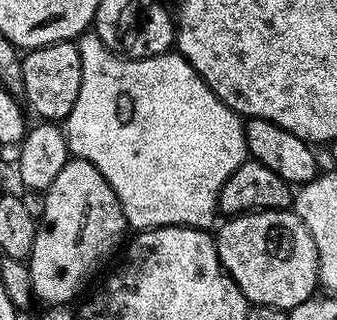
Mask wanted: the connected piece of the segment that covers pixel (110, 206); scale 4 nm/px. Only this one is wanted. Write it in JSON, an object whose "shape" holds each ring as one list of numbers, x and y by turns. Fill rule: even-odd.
{"shape":[[76,157,67,159,44,197,45,208,27,260,32,294,45,303,69,303,100,269,101,262,122,246,121,234,127,231,125,214,103,173]]}

